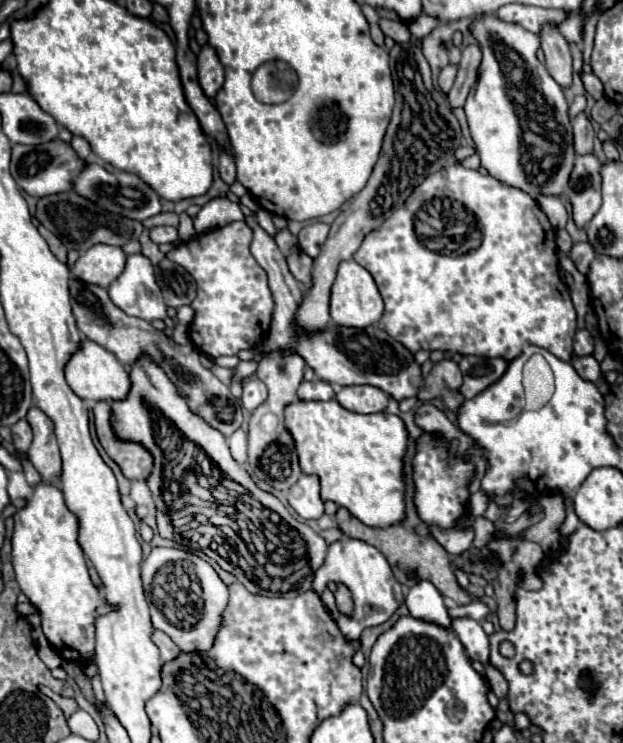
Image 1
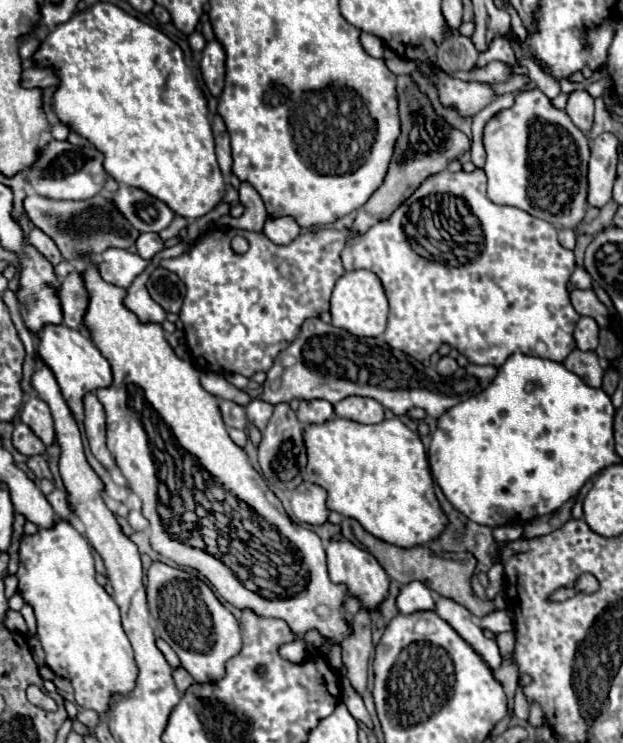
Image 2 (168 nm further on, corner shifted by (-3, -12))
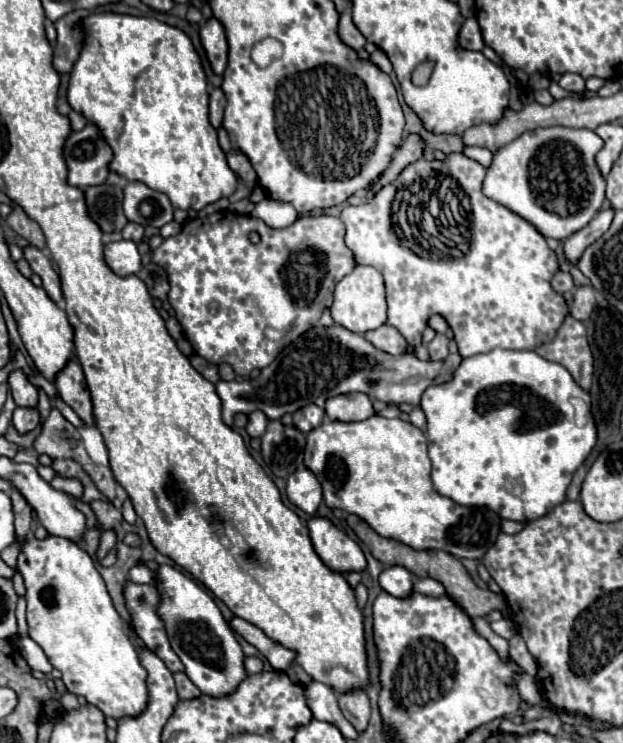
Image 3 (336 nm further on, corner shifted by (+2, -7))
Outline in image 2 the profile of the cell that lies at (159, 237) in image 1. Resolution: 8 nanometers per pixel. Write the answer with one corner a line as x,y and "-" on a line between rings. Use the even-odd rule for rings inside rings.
141,234
137,240
137,252
145,260
151,260
163,248
165,248
165,242
159,238
159,234

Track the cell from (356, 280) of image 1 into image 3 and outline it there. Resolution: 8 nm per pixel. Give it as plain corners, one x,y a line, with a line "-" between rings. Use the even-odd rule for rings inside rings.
356,265
350,275
346,275
334,291
334,303
330,307
332,319
354,333
366,333
378,329
386,323
386,299
384,299
384,279
378,269
368,265

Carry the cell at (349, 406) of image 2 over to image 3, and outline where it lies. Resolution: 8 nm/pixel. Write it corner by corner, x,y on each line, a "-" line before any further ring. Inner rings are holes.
348,393
348,395
338,395
328,399
324,407
326,415
332,421
364,421
374,415
370,397
366,393

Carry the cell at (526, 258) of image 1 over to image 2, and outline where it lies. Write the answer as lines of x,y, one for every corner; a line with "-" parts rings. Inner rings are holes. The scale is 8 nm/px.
481,168
473,174
463,170
451,174
445,170
427,178
387,222
375,224
361,236
349,234
341,258
345,270
349,272
371,270
377,274
391,308
383,338
391,348
397,348
415,360
429,360
441,344
449,344
451,348
457,348
459,354
463,354
471,364
491,364
499,368
513,352
563,362
565,356
569,356
569,352
575,348
573,328
581,316
571,306
567,292
567,280
575,270
573,252
559,244
557,230
547,220
535,218
519,208
493,204
487,198
487,182
-
427,196
433,196
433,210
429,212
429,218
439,232
455,232
455,248
449,248
445,240
435,240
433,234
427,234
429,230
425,230
421,224
413,224
415,234
405,234
403,218
407,216
411,204

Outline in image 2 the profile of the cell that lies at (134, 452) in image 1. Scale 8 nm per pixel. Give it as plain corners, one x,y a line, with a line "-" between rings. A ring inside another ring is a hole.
95,394
85,396
85,432
89,438
91,452
95,458
109,470
115,466
115,460
105,444
105,410

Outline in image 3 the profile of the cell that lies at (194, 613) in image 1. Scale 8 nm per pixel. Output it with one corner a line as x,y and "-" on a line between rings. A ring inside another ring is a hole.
160,565
160,569
156,571
156,579
162,597
158,613
166,623
170,645
182,659
188,679
204,695
232,695
232,691
236,691
236,687
248,677
248,673
244,669
244,653
232,629
224,621
222,611
196,581
182,575
170,565

